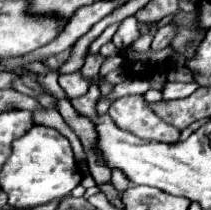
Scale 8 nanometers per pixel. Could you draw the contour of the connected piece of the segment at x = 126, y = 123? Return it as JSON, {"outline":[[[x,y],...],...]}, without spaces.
{"outline":[[[129,95],[121,97],[111,103],[109,117],[115,121],[117,127],[135,133],[143,139],[175,143],[179,139],[179,129],[161,121],[143,101],[143,97]]]}

